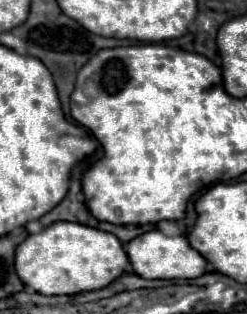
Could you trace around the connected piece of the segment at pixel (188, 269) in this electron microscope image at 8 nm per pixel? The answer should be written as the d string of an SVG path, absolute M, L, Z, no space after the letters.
M157 229L131 239L127 243L127 255L135 275L143 279L193 279L207 271L207 261L203 261L203 257L199 257L199 253L191 249L183 235L169 237Z

